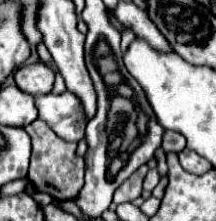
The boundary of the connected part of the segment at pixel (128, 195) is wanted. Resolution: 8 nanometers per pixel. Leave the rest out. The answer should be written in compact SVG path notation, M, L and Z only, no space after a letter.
M141 166L129 180L125 180L117 190L115 190L115 196L113 196L113 202L117 202L117 204L123 204L123 202L131 202L131 200L135 200L135 198L139 198L141 196L141 192L143 192L143 178L145 178L145 174L147 174L147 166Z

